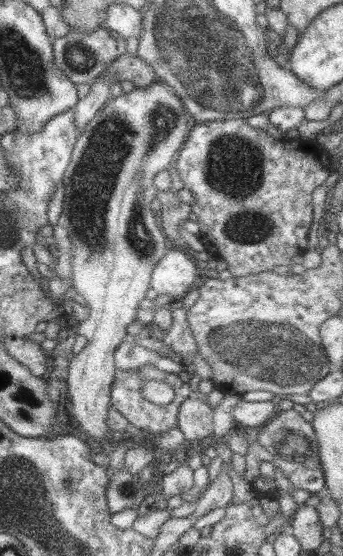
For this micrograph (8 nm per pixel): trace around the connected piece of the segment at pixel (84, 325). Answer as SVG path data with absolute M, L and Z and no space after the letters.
M153 82L145 88L134 88L129 93L123 93L122 95L109 99L101 108L101 111L98 111L97 115L93 116L93 119L85 126L85 130L83 130L81 134L78 134L71 161L63 177L62 184L65 197L63 200L63 210L61 210L58 223L61 224L62 228L67 230L69 238L71 238L71 246L73 246L73 257L71 257L72 286L75 287L77 294L85 299L85 303L89 307L89 316L80 322L79 328L77 329L77 333L87 339L87 344L78 354L75 354L70 359L68 366L66 383L68 401L70 402L69 417L72 417L77 429L89 440L89 444L94 446L95 449L100 450L101 453L109 453L109 449L105 450L103 443L108 439L109 433L107 417L111 407L111 386L116 373L116 368L114 367L115 350L117 350L117 346L121 344L121 342L125 341L124 337L127 335L127 326L137 320L137 308L140 301L146 297L147 290L150 288L151 272L153 272L155 264L157 264L157 262L167 254L167 250L169 250L169 243L160 229L159 216L151 207L152 201L158 192L154 184L154 178L161 171L169 170L179 151L181 151L183 144L185 144L185 140L187 140L187 134L189 134L189 130L191 130L191 125L192 122L189 118L189 113L187 113L187 109L183 106L183 101L181 101L167 85L160 82Z

